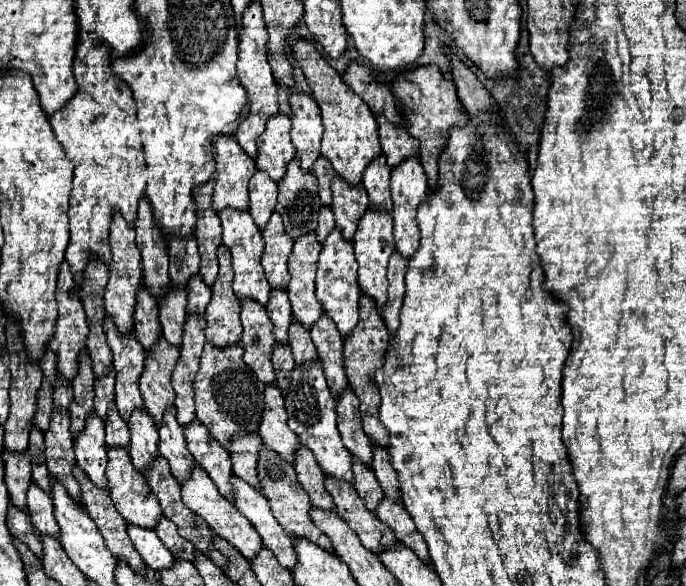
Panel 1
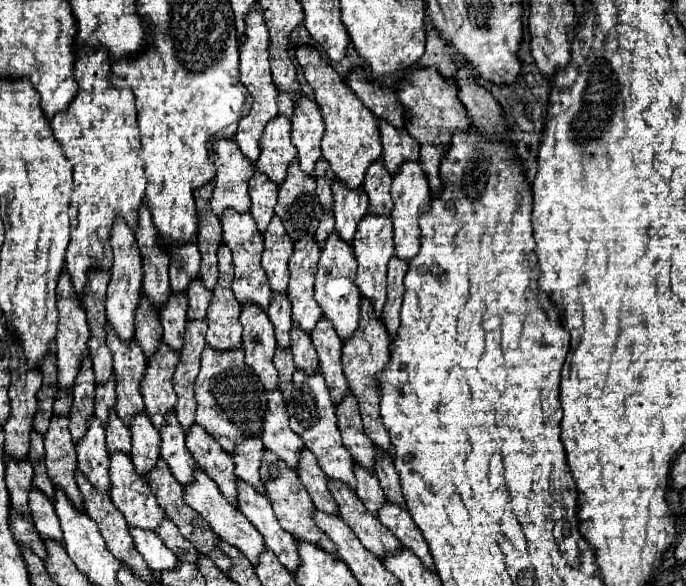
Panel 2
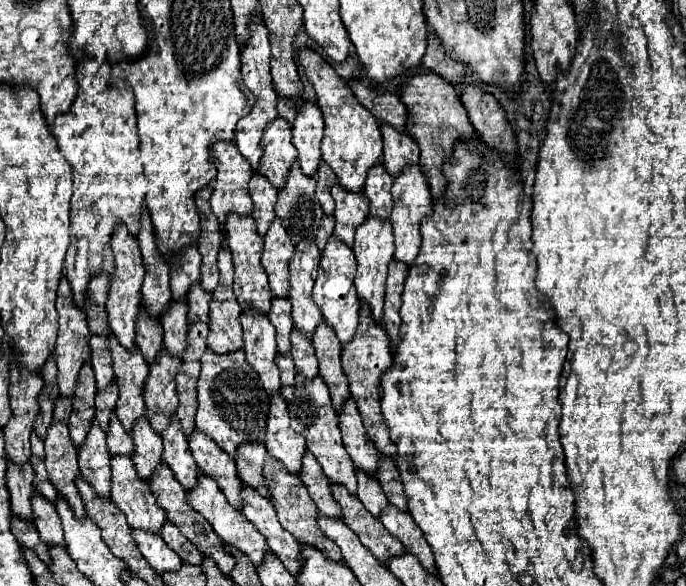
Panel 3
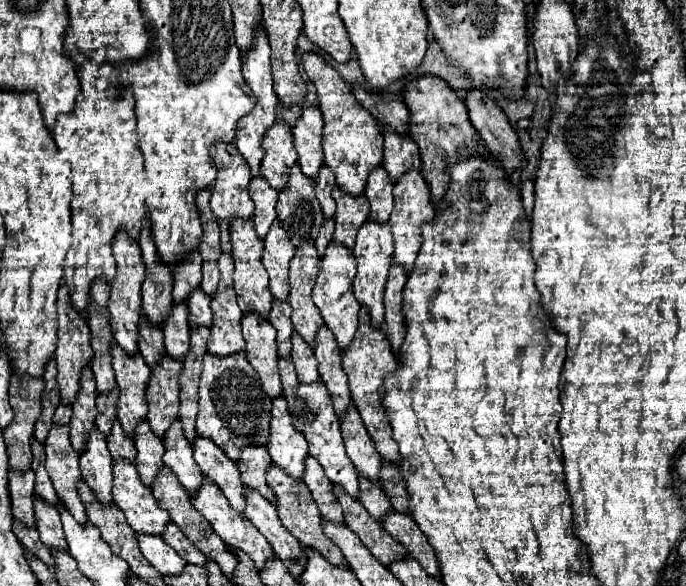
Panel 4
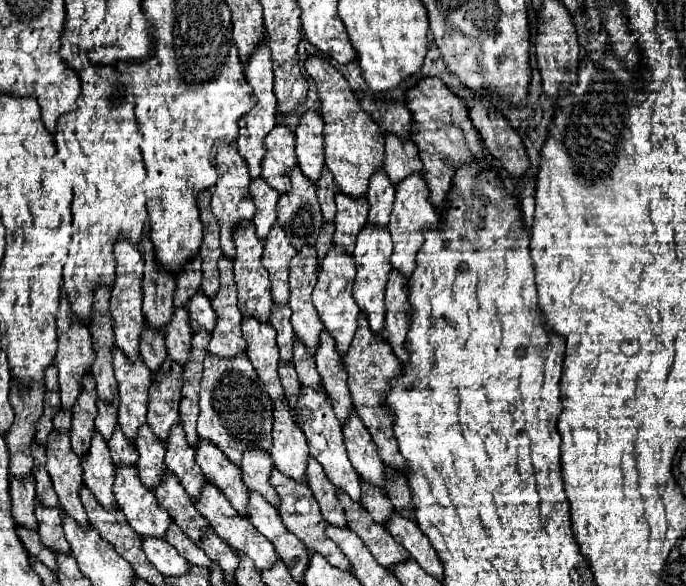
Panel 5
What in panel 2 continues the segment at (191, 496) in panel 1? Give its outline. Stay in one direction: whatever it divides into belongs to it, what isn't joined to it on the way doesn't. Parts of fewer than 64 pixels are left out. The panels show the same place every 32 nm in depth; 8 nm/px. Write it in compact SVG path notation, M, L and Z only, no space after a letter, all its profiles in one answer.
M196 470L196 480L184 488L184 500L186 504L196 510L210 526L212 530L218 534L218 538L222 538L224 542L236 546L252 564L256 564L260 560L260 554L262 550L266 550L266 544L264 544L264 538L258 534L258 530L248 522L246 516L240 514L238 508L230 506L226 502L226 498L220 494L218 490L218 484L212 480L212 478L206 478L206 474L202 474L202 470Z

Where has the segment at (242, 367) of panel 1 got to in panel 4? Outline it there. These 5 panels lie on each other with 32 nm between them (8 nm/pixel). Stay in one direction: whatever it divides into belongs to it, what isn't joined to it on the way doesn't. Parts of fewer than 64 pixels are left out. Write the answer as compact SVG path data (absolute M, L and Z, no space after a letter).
M244 352L228 358L206 354L198 396L200 412L196 418L196 432L210 438L232 462L238 462L244 446L268 446L272 398L262 390L260 378L252 370Z

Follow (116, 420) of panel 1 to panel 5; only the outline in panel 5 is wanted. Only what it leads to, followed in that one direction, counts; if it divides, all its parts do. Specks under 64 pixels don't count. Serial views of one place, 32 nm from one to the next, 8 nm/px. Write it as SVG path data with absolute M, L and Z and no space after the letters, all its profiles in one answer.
M118 426L112 434L112 438L108 440L108 448L110 448L112 460L116 466L136 466L138 464L138 452L134 450L134 444L124 440L124 434Z

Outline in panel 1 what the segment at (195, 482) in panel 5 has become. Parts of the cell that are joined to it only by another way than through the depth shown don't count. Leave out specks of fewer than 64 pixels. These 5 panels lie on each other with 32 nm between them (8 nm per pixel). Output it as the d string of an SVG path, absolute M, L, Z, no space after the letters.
M170 406L170 410L166 410L164 414L164 422L160 426L160 456L168 460L170 464L170 472L174 474L174 478L182 484L190 478L190 472L194 468L194 458L192 454L186 450L186 440L184 440L184 428L178 424L176 420L176 410L174 406Z

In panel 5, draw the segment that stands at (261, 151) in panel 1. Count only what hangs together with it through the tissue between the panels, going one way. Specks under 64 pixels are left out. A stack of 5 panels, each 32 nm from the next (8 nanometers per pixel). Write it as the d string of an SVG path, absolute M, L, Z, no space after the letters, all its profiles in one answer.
M282 124L274 126L264 140L266 156L262 162L262 178L280 194L290 192L290 172L296 166L294 142L294 134Z

